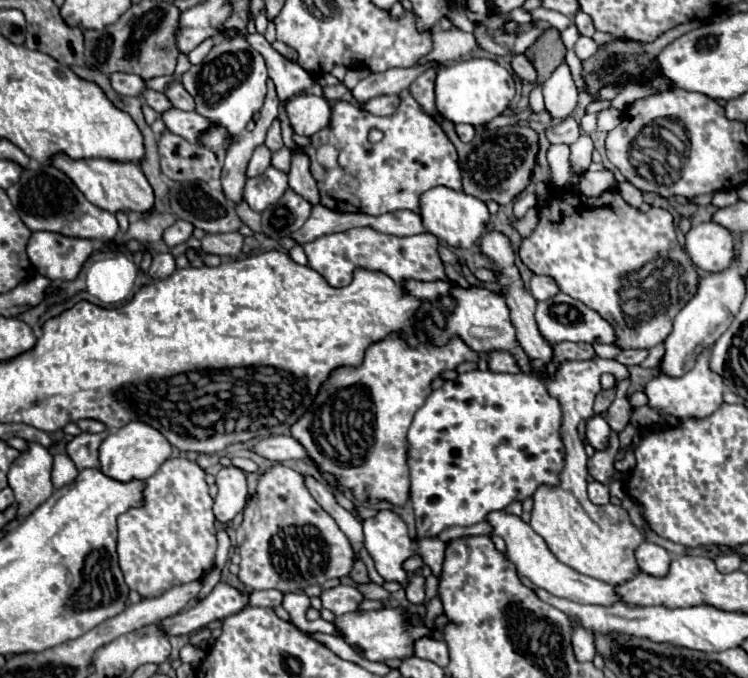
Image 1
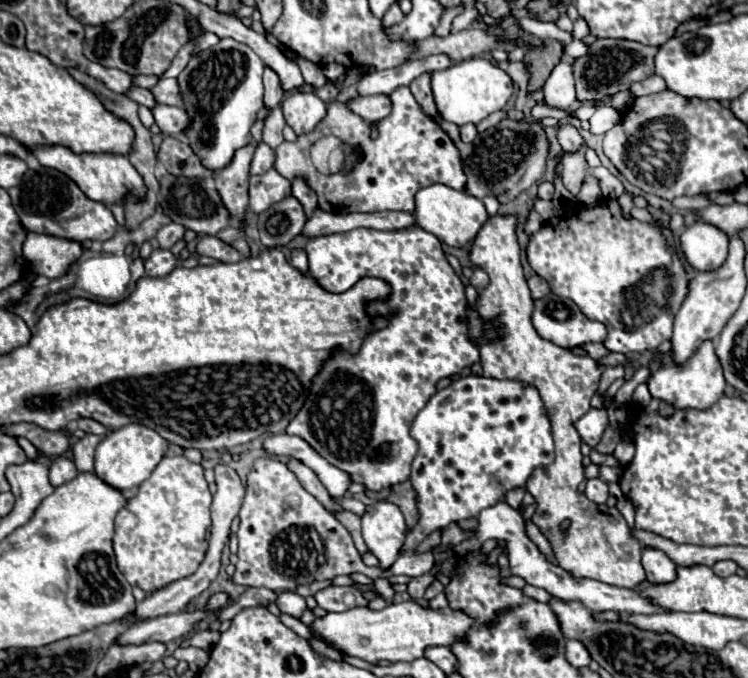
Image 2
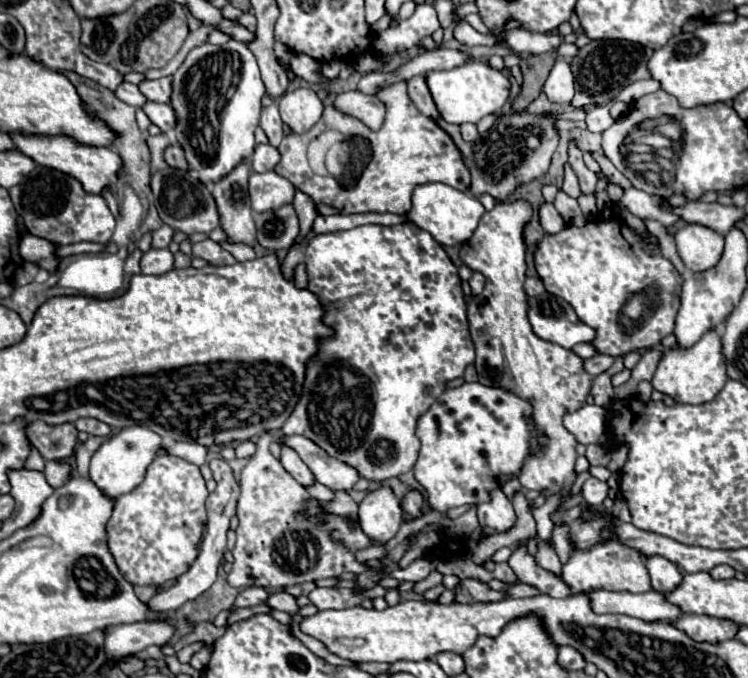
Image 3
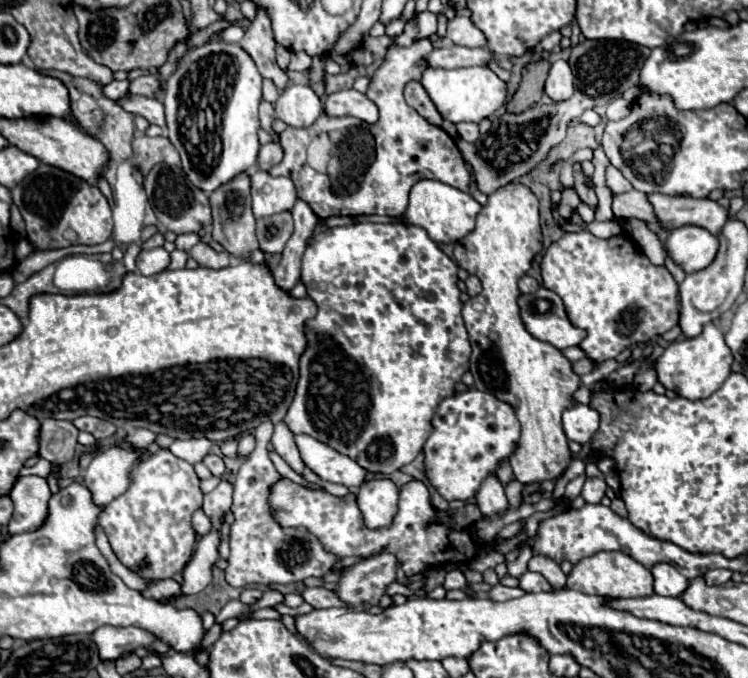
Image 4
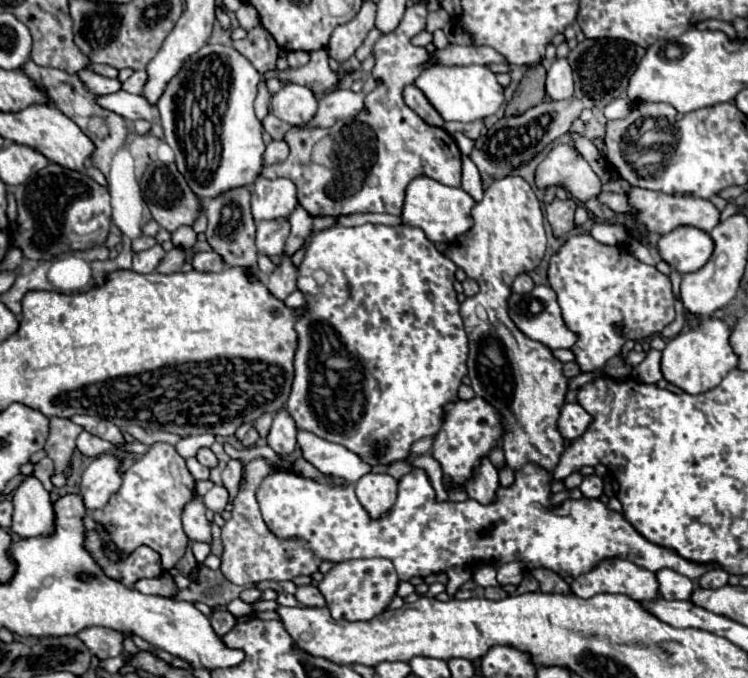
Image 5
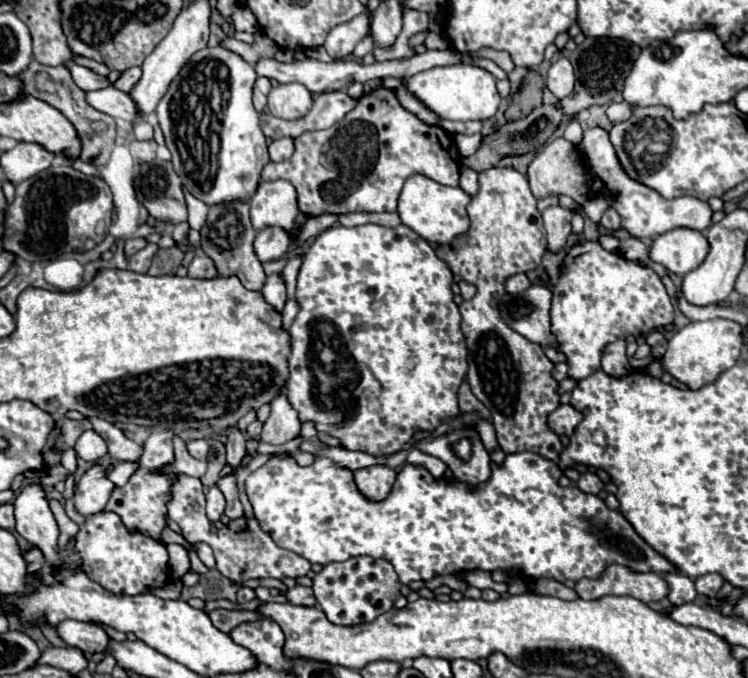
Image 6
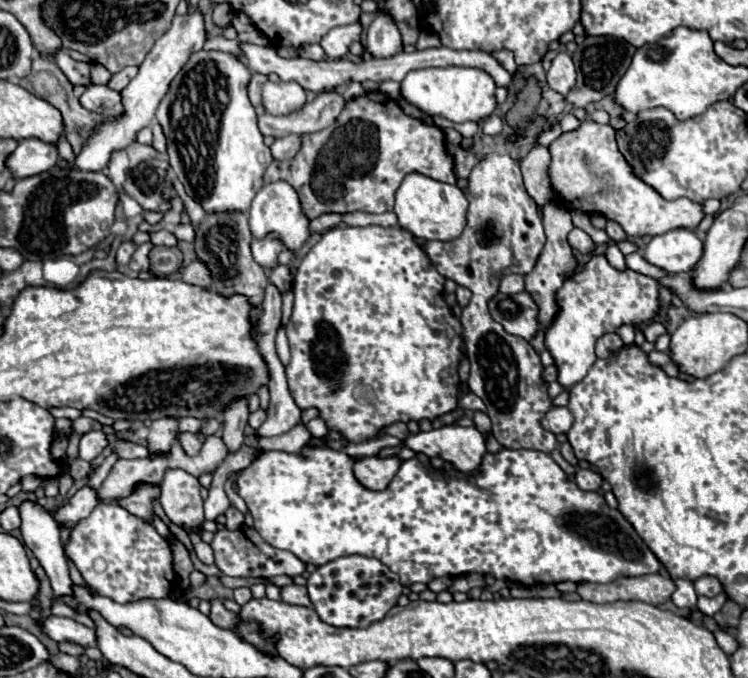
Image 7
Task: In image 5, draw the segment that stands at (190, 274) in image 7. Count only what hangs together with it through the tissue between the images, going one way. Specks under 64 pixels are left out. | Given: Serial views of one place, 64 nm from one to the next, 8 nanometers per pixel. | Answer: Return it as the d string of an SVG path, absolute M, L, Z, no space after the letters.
M200 252L192 260L192 268L198 272L222 272L226 264L222 264L222 258L214 256L214 252Z

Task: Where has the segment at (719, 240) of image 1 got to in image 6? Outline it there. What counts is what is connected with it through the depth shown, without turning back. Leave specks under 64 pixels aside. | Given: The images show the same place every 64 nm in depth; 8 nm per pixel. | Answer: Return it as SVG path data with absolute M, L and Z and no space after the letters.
M674 228L654 238L650 246L650 260L662 264L672 274L688 274L694 270L710 250L702 232L690 228Z

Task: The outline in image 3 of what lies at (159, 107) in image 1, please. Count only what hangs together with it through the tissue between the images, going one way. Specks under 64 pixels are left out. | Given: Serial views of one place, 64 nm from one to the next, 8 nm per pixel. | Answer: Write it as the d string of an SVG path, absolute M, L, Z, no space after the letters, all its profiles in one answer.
M122 82L114 90L114 94L116 94L116 98L120 98L122 102L126 102L126 104L130 104L134 108L138 108L138 106L142 106L146 102L146 98L138 92L138 86L136 84L130 84L130 82Z

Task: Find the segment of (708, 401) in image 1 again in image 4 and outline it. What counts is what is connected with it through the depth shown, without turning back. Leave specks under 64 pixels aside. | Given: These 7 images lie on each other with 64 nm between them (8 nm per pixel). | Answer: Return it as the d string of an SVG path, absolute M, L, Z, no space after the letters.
M708 322L704 330L694 338L680 338L668 344L664 354L656 360L658 380L668 388L676 390L688 400L702 400L722 386L722 380L732 372L732 352L724 342L724 332L716 322Z

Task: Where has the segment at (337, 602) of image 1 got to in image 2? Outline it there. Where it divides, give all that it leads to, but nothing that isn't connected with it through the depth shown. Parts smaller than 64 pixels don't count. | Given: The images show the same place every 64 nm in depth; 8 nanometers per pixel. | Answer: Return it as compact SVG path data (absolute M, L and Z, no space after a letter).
M328 586L314 594L318 606L328 612L344 612L346 608L368 606L368 600L352 586Z

